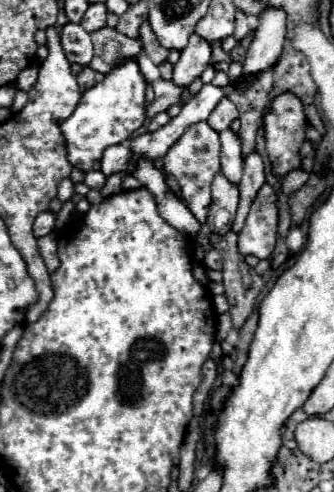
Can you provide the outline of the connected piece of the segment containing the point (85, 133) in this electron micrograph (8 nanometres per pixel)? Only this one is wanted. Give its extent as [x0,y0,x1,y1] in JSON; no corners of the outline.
[59,60,145,172]

